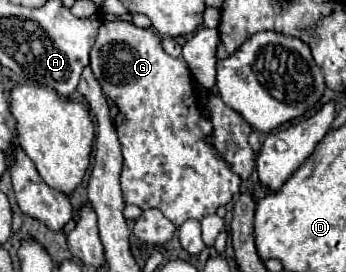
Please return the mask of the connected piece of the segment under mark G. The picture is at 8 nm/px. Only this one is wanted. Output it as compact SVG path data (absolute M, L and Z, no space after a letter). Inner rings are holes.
M126 19L102 21L90 51L90 67L104 95L110 97L124 115L124 123L118 127L118 139L124 155L120 185L126 203L138 205L140 209L158 207L180 227L186 219L202 219L204 215L216 213L220 205L226 205L234 193L238 193L240 177L234 175L226 161L204 141L204 137L212 133L212 123L202 115L200 97L186 61L182 57L170 57L154 31L140 29Z

